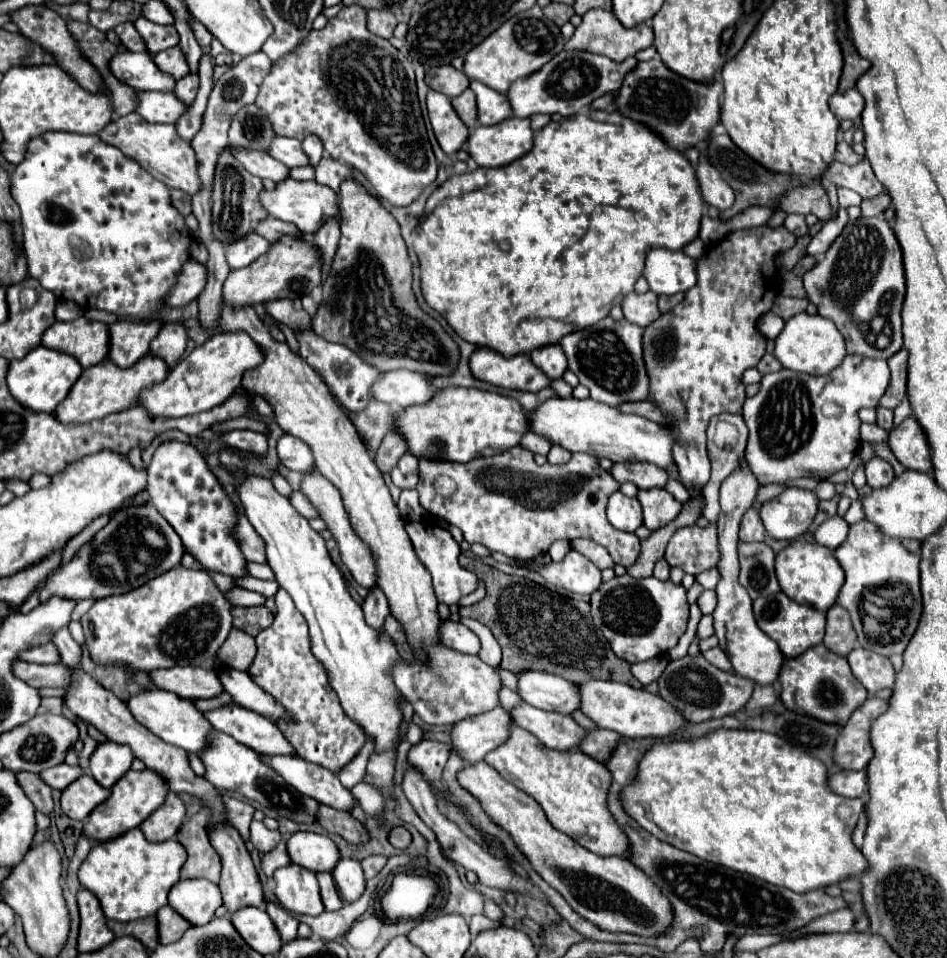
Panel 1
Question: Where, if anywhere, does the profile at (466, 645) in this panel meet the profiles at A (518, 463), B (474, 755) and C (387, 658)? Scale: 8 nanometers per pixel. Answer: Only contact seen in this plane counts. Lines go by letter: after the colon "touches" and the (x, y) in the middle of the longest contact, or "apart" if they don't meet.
A: apart
B: apart
C: apart

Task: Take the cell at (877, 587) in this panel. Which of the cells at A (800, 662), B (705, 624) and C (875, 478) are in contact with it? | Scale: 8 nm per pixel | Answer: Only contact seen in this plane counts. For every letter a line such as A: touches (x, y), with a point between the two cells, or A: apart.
A: apart
B: apart
C: apart

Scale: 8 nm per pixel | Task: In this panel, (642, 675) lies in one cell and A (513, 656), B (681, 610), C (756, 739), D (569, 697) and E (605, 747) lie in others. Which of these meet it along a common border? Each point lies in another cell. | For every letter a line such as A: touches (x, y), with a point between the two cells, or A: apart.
A: touches (634, 676)
B: touches (648, 659)
C: apart
D: apart
E: apart

